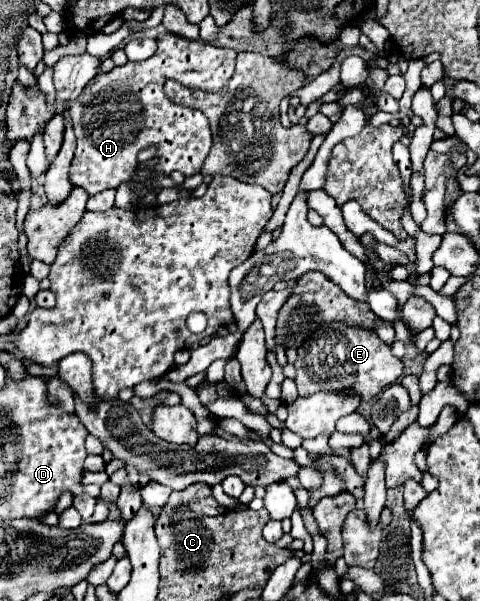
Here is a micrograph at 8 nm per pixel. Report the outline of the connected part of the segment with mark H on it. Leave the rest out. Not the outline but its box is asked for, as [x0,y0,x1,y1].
[69,32,235,196]

